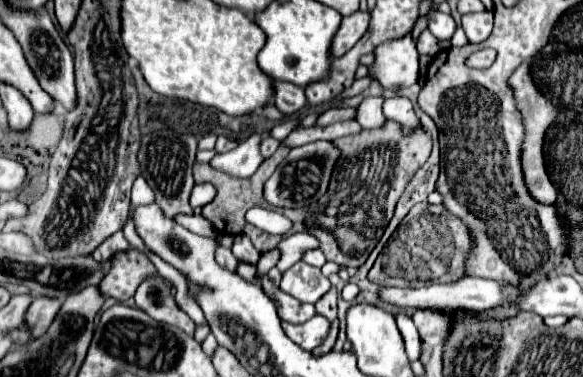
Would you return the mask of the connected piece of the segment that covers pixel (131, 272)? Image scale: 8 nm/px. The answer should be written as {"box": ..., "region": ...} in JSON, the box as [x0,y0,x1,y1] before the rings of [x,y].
{"box":[99,248,155,302],"region":[[[133,248],[127,252],[117,252],[113,258],[113,268],[101,280],[99,290],[105,296],[115,298],[117,302],[125,302],[133,298],[141,280],[149,274],[155,274],[155,266],[143,252],[137,252]]]}

